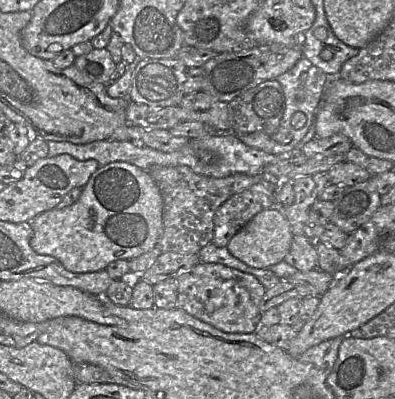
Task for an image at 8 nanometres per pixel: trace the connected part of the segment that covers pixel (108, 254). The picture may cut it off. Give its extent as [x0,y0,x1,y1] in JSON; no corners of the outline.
[30,162,163,273]

